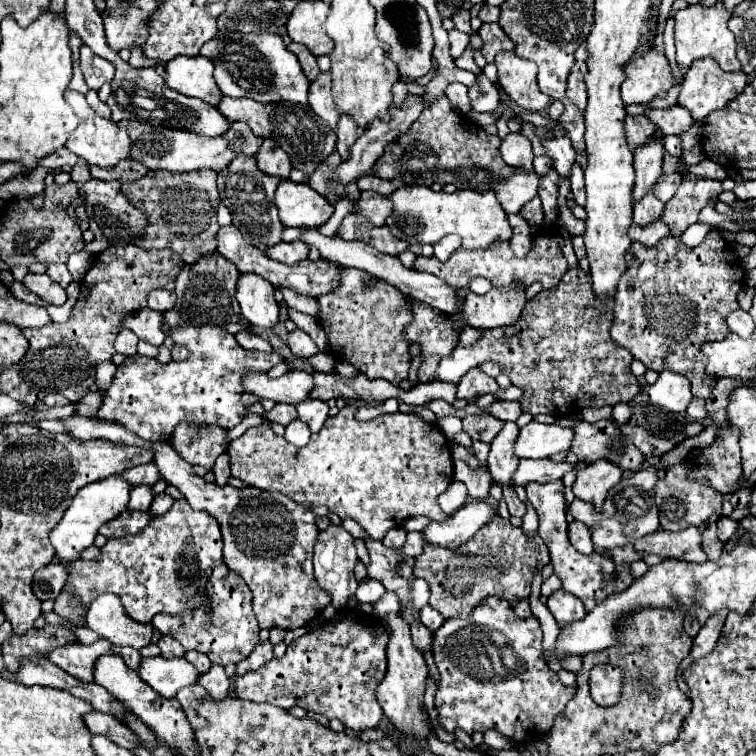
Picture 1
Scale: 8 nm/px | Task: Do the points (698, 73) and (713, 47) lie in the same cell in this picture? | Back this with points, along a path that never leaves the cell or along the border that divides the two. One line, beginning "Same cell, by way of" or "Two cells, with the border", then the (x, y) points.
Two cells, with the border (685, 73), (690, 69), (693, 62), (703, 58), (714, 59), (725, 72), (741, 70)

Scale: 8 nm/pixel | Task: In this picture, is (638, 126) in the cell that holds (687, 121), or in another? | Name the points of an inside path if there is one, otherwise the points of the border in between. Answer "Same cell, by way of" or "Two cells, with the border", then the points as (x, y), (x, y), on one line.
Two cells, with the border (646, 114), (646, 117), (648, 117), (648, 119), (651, 119), (655, 124), (657, 124), (658, 131)

